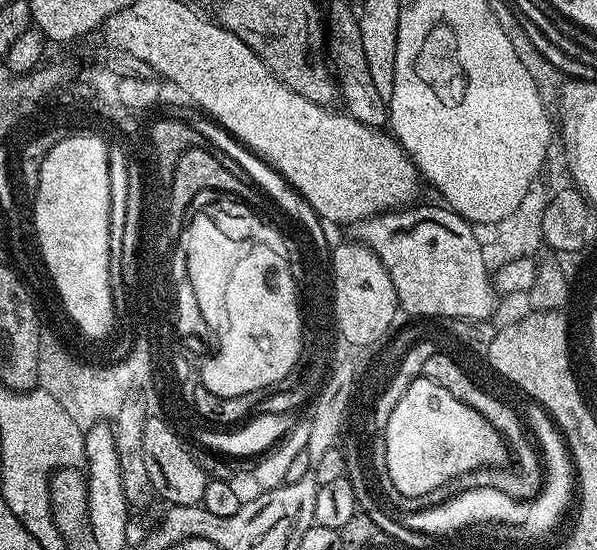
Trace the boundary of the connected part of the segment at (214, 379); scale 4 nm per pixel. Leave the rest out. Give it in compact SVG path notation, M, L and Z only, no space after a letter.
M258 248L250 255L245 255L243 265L239 267L236 274L236 280L230 284L231 292L231 308L229 323L229 336L225 338L225 347L223 349L216 349L212 352L213 356L204 364L200 364L200 377L201 383L211 391L213 394L217 394L221 398L237 398L240 394L254 392L255 389L261 389L269 391L276 385L276 381L282 378L282 374L290 372L291 368L296 365L299 359L301 343L302 343L302 328L303 320L301 321L301 307L297 304L297 283L293 280L293 271L289 268L289 259L286 256L280 256L274 252L274 250L265 250L264 248Z

